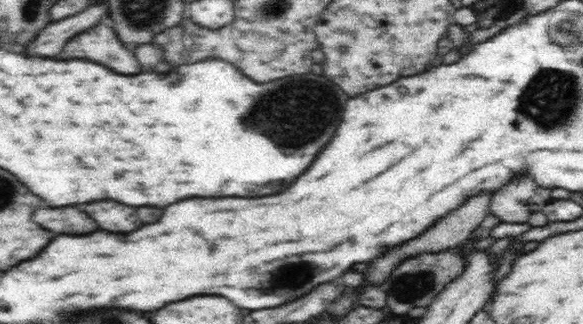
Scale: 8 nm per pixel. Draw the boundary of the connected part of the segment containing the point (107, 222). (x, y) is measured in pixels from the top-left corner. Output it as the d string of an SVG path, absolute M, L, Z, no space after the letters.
M95 201L95 203L81 205L79 209L91 215L91 219L95 219L99 227L107 231L129 233L143 225L133 207L117 203L117 201Z

